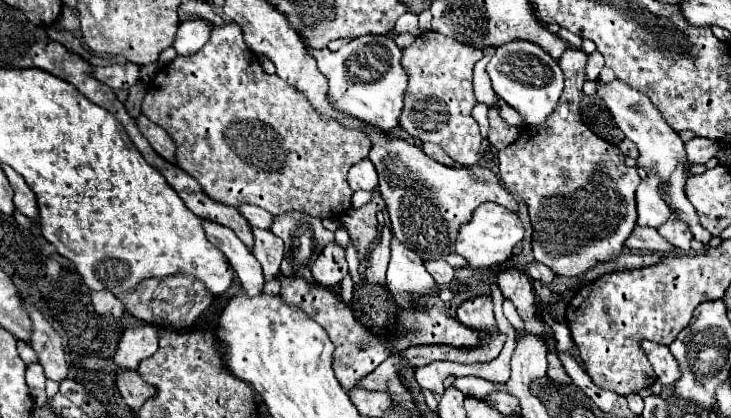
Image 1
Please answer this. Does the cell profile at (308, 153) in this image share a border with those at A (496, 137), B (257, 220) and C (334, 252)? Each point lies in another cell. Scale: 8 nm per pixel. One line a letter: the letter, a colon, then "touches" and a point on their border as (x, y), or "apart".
A: apart
B: touches (257, 205)
C: apart

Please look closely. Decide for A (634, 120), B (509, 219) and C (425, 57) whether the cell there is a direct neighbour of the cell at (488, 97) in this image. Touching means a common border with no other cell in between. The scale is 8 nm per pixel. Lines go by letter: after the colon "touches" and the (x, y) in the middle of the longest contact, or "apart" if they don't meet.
A: apart
B: apart
C: touches (473, 76)

